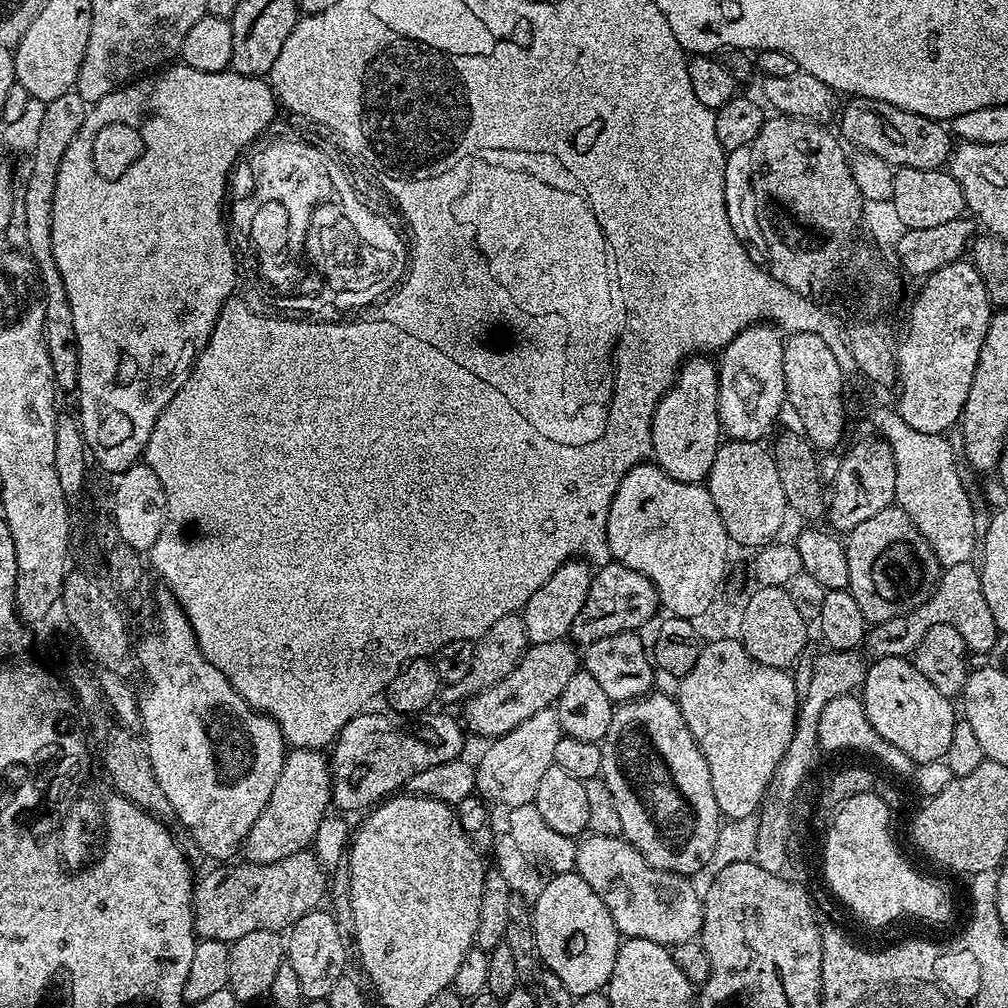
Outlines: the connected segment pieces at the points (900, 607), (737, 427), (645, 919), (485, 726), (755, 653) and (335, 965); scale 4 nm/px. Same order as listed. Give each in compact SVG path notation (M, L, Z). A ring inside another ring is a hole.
M898 506L878 510L874 518L862 522L862 526L854 526L854 530L847 533L846 566L850 566L847 590L852 593L854 601L858 602L858 607L869 625L898 618L903 612L913 612L920 604L926 603L932 597L942 571L932 547L922 538L922 534L918 534L908 515Z
M768 322L751 324L742 330L718 356L718 418L729 440L763 441L776 424L780 407L785 407L782 354L785 337Z
M585 835L576 845L574 870L584 879L586 886L590 886L590 890L594 890L594 894L602 898L621 937L637 936L665 946L695 941L699 937L704 921L704 901L701 893L696 893L693 881L676 872L661 872L660 869L650 866L646 858L642 858L642 854L638 854L638 850L634 850L634 846L620 836Z
M567 639L531 645L518 662L518 666L510 670L510 674L506 674L502 682L464 701L463 727L467 731L469 728L476 736L488 736L487 738L505 736L510 730L526 722L526 718L534 718L538 710L553 707L562 690L566 690L566 682L570 682L570 678L574 678L574 674L581 671L581 668L581 653L577 645Z
M757 587L755 591L749 600L743 601L742 630L738 639L750 658L762 666L791 669L791 664L809 647L806 622L794 607L787 588Z
M331 911L308 912L292 925L286 936L286 963L294 966L294 974L302 986L304 1000L328 999L334 982L345 975L344 952L346 946L342 942L342 934L338 934L338 922Z

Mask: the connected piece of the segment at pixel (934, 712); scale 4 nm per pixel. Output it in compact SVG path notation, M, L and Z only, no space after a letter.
M902 656L873 659L864 676L862 699L870 726L874 726L890 746L898 746L898 750L910 754L915 764L943 760L946 750L950 750L957 709L956 712L952 709L953 701L949 697L938 694L930 681L922 678L911 659Z

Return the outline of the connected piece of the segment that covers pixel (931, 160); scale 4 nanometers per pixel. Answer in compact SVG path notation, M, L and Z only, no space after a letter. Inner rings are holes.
M854 96L845 101L838 112L838 132L845 141L848 139L853 144L853 149L878 154L878 158L892 165L893 169L943 169L951 160L954 137L941 121L910 110L902 110L890 102L882 102L870 96Z

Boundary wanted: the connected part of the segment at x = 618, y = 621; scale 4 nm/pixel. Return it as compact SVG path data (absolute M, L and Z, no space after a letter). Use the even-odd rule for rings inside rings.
M608 562L595 569L592 581L589 582L589 592L573 622L570 636L577 645L587 646L610 634L636 632L661 608L658 590L650 578L638 570L630 570L625 564Z

